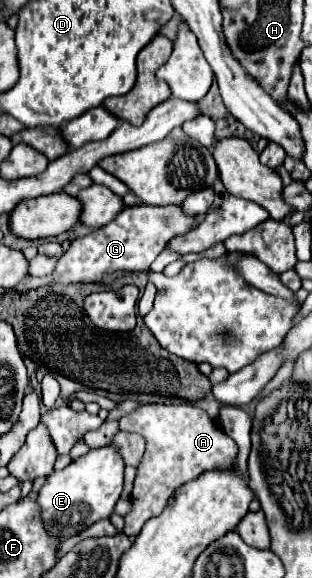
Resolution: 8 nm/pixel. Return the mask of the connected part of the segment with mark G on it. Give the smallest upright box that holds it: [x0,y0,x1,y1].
[54,206,194,284]

